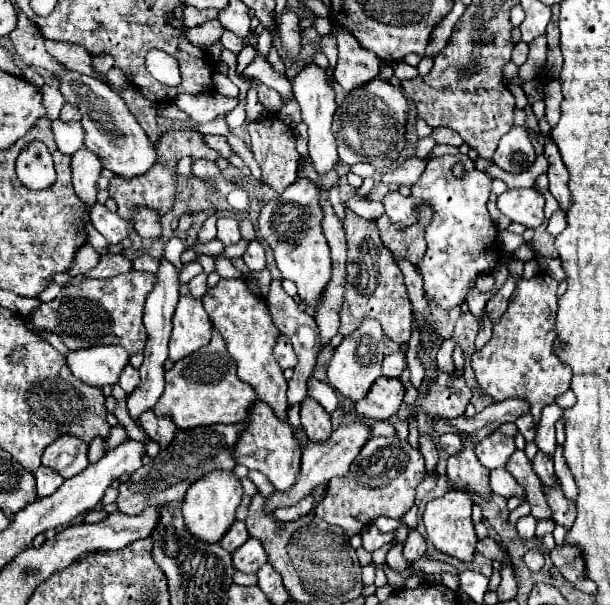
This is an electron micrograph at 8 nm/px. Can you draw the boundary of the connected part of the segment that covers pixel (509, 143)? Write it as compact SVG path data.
M514 126L508 134L504 134L498 142L492 160L496 166L512 174L528 170L536 160L528 130L524 126Z

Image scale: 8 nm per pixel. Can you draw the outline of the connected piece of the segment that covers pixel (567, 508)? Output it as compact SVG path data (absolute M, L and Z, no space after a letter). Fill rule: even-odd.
M556 482L554 486L546 486L542 484L546 502L554 514L554 520L566 528L572 526L572 520L576 520L576 504L572 500L568 500L564 496L564 490L560 486L560 482Z

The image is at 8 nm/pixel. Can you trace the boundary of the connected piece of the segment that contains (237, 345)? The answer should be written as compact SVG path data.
M222 278L214 288L208 288L208 292L202 296L202 304L214 328L224 338L228 354L236 362L238 378L256 388L258 400L266 402L276 412L276 416L286 420L288 382L282 376L284 370L280 368L280 364L276 364L276 358L272 356L272 348L276 346L280 332L272 324L264 298L254 294L244 278Z

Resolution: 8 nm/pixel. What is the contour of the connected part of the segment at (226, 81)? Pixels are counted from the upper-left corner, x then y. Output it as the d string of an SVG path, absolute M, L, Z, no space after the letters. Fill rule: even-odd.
M216 74L216 86L214 86L214 90L228 98L238 98L239 96L238 87L224 74Z

